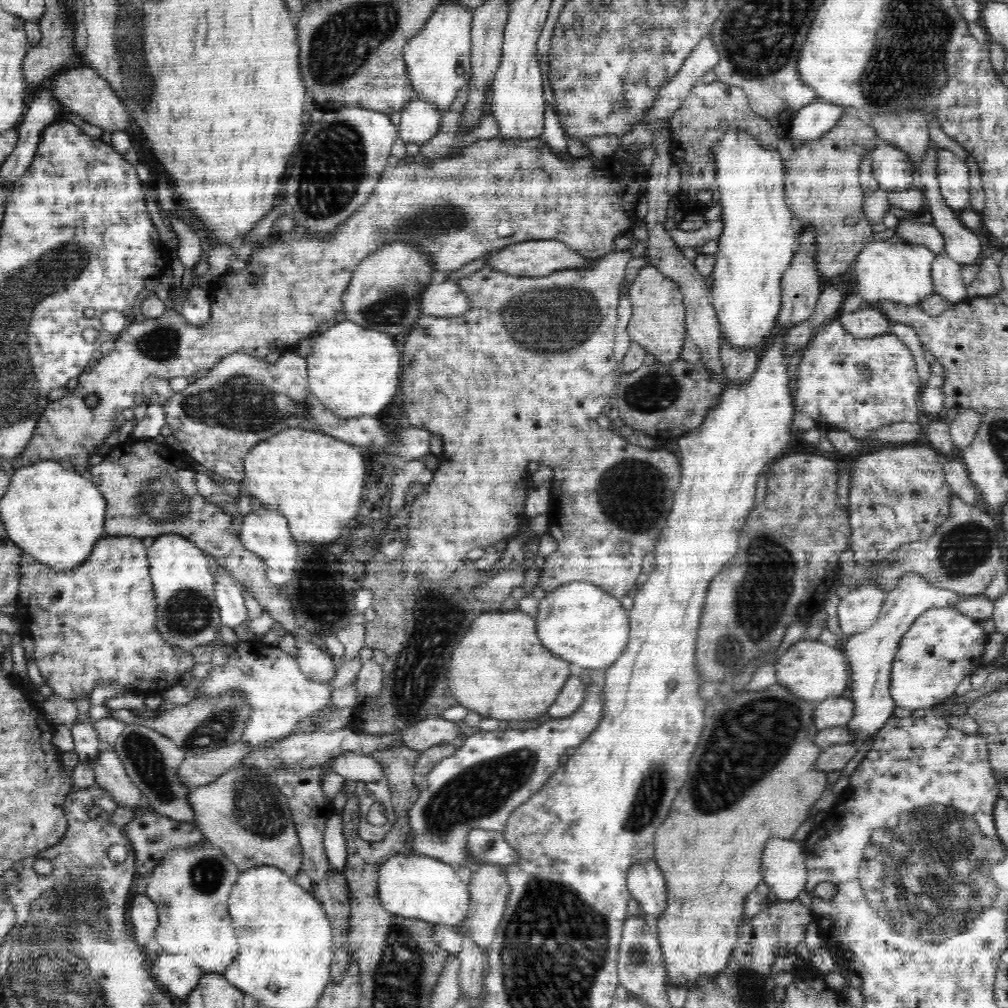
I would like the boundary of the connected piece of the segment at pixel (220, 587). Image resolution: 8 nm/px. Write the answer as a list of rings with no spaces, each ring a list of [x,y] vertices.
[[[218,572],[218,577],[215,578],[215,600],[224,626],[235,628],[248,618],[248,608],[242,592],[240,584]]]

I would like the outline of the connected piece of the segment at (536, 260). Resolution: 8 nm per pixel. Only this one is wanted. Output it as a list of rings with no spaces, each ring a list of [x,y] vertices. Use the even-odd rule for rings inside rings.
[[[532,240],[492,251],[486,264],[490,265],[494,271],[516,276],[537,277],[548,276],[552,272],[564,269],[578,269],[582,268],[582,266],[588,267],[596,264],[597,261],[578,255],[576,251],[568,247],[568,244],[560,240]]]

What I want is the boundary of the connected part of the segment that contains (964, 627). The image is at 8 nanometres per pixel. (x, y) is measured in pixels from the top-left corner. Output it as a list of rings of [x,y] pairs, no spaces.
[[[956,606],[932,608],[918,616],[899,643],[890,672],[890,695],[896,707],[931,711],[940,702],[955,695],[958,684],[980,666],[989,635],[980,621],[960,615]]]

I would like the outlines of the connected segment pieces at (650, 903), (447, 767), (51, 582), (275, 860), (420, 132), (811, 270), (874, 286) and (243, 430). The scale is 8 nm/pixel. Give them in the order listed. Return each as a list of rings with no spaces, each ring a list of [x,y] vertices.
[[[654,859],[628,869],[627,887],[646,914],[657,918],[662,915],[666,904],[666,882]]]
[[[584,670],[580,676],[586,685],[586,700],[581,708],[567,718],[551,719],[537,728],[508,729],[500,728],[486,731],[469,731],[463,745],[452,756],[440,760],[427,776],[426,786],[420,790],[419,798],[408,810],[408,825],[412,829],[412,851],[414,856],[432,856],[457,868],[474,868],[475,861],[468,857],[467,834],[475,828],[503,832],[510,815],[531,796],[534,796],[557,770],[560,756],[571,747],[579,747],[604,716],[603,687],[595,682]]]
[[[106,536],[72,572],[53,570],[28,553],[20,556],[19,567],[17,620],[24,635],[34,642],[36,664],[53,694],[75,701],[80,694],[90,694],[94,686],[102,684],[118,684],[136,693],[149,689],[160,692],[178,684],[182,674],[194,666],[192,653],[169,646],[154,627],[157,603],[149,574],[147,548],[141,539]]]
[[[239,763],[216,778],[214,782],[191,789],[190,794],[188,794],[188,803],[194,811],[194,825],[204,833],[212,845],[219,848],[241,871],[262,865],[273,866],[285,872],[290,878],[294,878],[301,870],[302,847],[292,822],[292,813],[288,801],[276,784],[270,782],[268,774],[262,774],[251,766],[244,766]]]
[[[422,96],[412,98],[401,111],[398,137],[405,144],[428,142],[440,130],[442,112]]]
[[[805,229],[798,235],[798,244],[794,252],[792,262],[788,266],[787,270],[782,274],[781,280],[781,301],[782,306],[777,318],[777,329],[782,332],[791,330],[796,324],[808,320],[812,316],[812,312],[815,310],[817,300],[820,293],[820,278],[815,265],[815,244],[816,233],[812,229]]]
[[[897,235],[887,240],[871,238],[854,261],[857,293],[866,306],[879,308],[880,301],[919,306],[921,300],[934,294],[931,266],[936,255],[928,247],[907,243]]]
[[[296,350],[281,353],[281,357],[274,364],[268,363],[264,358],[234,352],[218,360],[208,371],[204,377],[196,378],[194,383],[190,383],[186,389],[176,393],[162,405],[166,411],[166,423],[188,456],[195,463],[205,466],[225,479],[242,483],[245,478],[244,459],[252,447],[288,428],[304,428],[307,431],[320,432],[338,438],[338,440],[350,442],[359,448],[365,446],[369,450],[372,448],[379,452],[394,454],[407,461],[421,459],[424,455],[431,453],[430,433],[426,429],[407,425],[400,427],[397,431],[392,431],[383,415],[345,419],[336,416],[336,413],[332,414],[328,408],[324,408],[324,404],[310,390],[306,357],[300,356]]]

